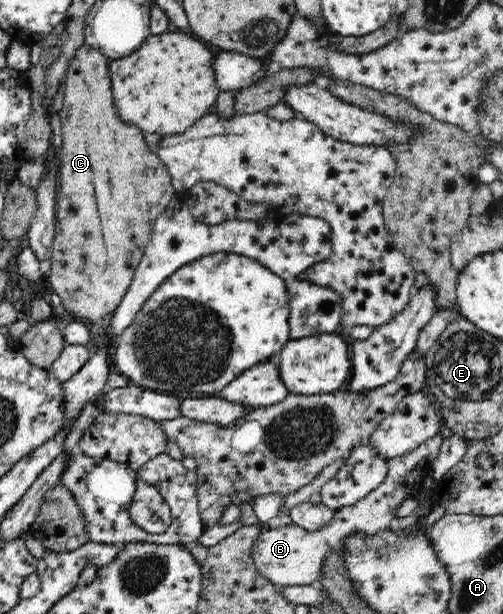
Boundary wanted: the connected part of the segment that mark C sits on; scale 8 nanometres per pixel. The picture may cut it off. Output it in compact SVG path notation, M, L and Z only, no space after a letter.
M84 43L76 52L65 76L65 94L61 117L63 142L58 152L60 190L51 271L45 278L61 299L61 304L76 320L101 324L103 318L113 315L128 292L136 267L140 264L146 245L150 242L153 224L168 206L170 198L178 194L172 186L170 173L157 153L146 147L143 132L118 118L108 77L110 59Z

